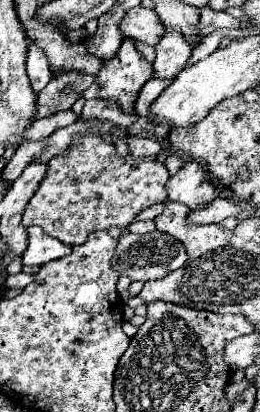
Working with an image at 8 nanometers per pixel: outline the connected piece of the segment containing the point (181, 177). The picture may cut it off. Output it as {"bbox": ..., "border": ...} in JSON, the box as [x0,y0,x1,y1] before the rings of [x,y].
{"bbox":[167,162,217,210],"border":[[[185,162],[179,172],[169,178],[167,192],[169,200],[181,202],[191,210],[205,206],[217,198],[217,190],[211,186],[205,170],[197,162]]]}

